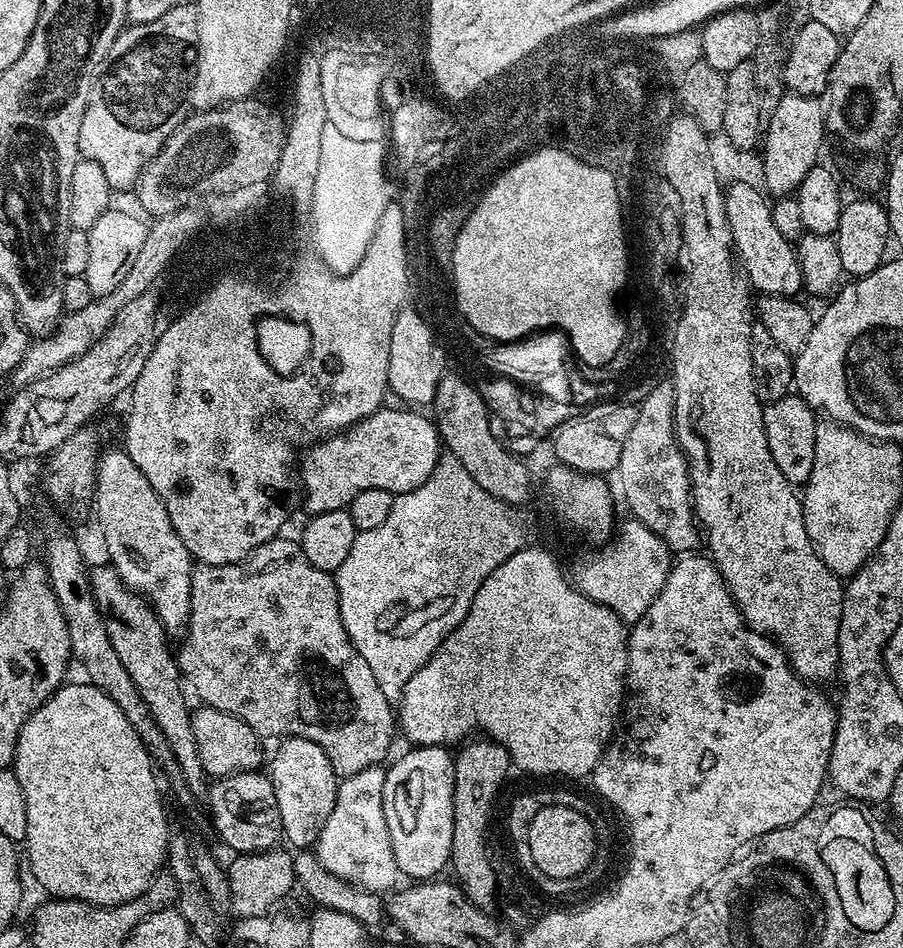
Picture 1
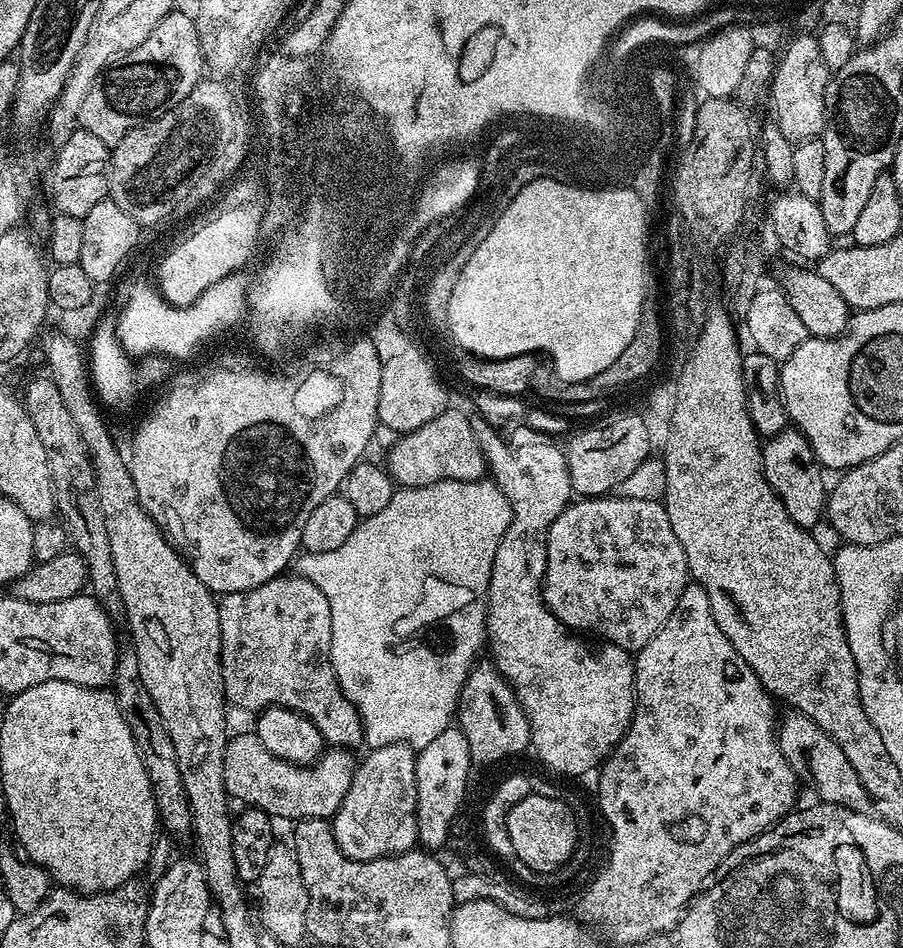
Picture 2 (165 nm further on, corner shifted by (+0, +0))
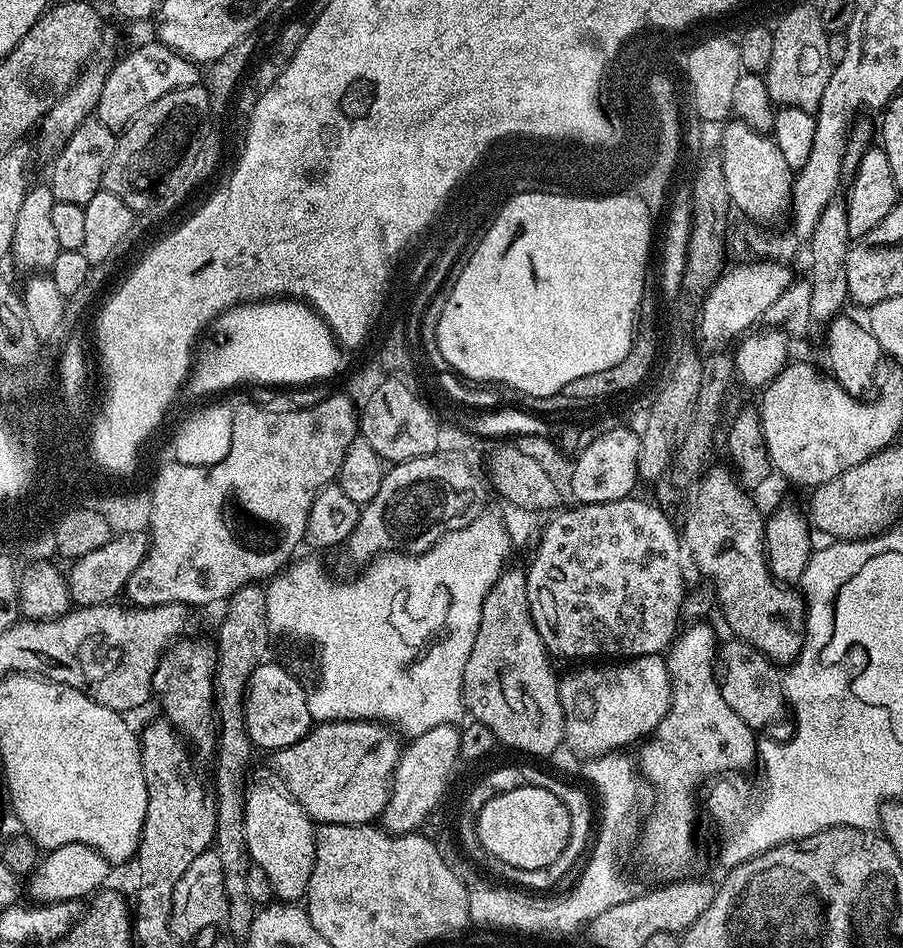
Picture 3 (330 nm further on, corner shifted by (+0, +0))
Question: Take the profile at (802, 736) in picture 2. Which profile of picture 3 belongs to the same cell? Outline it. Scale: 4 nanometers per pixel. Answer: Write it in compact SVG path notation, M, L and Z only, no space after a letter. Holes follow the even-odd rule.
M728 638L716 649L716 670L722 690L722 698L726 698L726 706L746 722L754 730L761 730L772 724L780 715L785 715L784 682L782 672L767 656L762 655L754 646L745 640Z

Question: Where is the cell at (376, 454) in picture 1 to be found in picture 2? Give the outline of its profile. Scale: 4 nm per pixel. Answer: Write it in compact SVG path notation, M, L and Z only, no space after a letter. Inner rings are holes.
M449 410L438 414L426 426L403 433L388 452L386 467L402 488L425 488L439 480L479 480L485 475L486 463L478 438L472 429L469 413Z

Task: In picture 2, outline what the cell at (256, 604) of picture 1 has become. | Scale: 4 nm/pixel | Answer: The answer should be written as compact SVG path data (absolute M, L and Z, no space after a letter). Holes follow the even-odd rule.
M281 574L270 582L262 582L262 586L254 586L245 592L225 592L219 597L220 605L220 633L222 646L220 647L220 673L224 679L224 694L229 705L236 708L245 708L251 714L259 714L266 708L289 708L314 722L322 734L325 745L335 746L345 750L356 750L364 744L364 723L358 710L348 701L346 694L340 689L338 678L332 669L332 619L330 618L330 602L326 602L326 594L314 586L305 576L299 574Z

